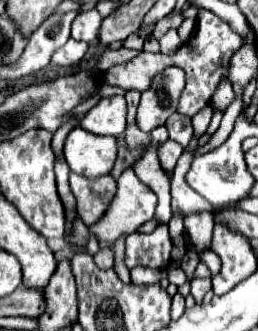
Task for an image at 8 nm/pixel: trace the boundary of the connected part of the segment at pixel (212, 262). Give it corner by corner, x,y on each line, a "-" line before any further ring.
203,251
203,253
199,253
199,257
207,263
207,267
211,269
211,275
215,277
219,273
219,269
221,269
221,259
213,251

